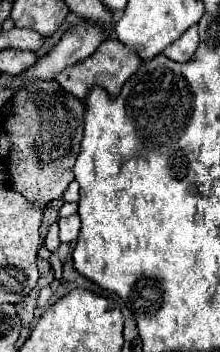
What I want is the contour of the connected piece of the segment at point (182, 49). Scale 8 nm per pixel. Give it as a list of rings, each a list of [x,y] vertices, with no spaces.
[[[197,26],[189,28],[179,40],[175,40],[171,46],[165,48],[165,56],[175,60],[175,62],[187,62],[195,54],[195,48],[199,46],[199,36],[197,36]]]

